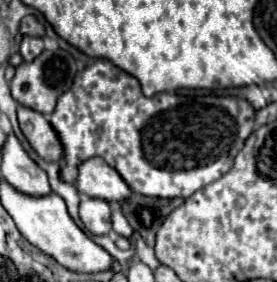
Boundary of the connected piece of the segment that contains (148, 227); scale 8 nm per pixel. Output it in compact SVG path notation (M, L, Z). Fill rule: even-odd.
M132 195L122 203L122 213L128 219L130 227L138 231L146 243L152 247L154 245L154 235L156 229L160 229L164 217L172 213L176 207L180 207L186 199L160 199L160 197L146 197L146 195ZM140 211L140 219L138 219Z

